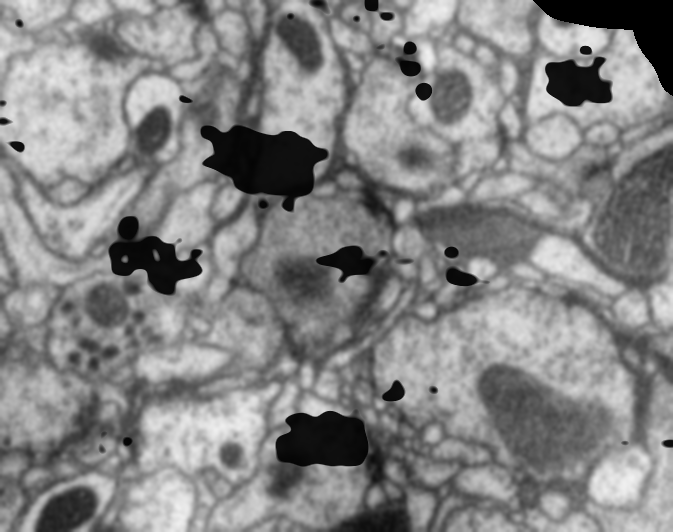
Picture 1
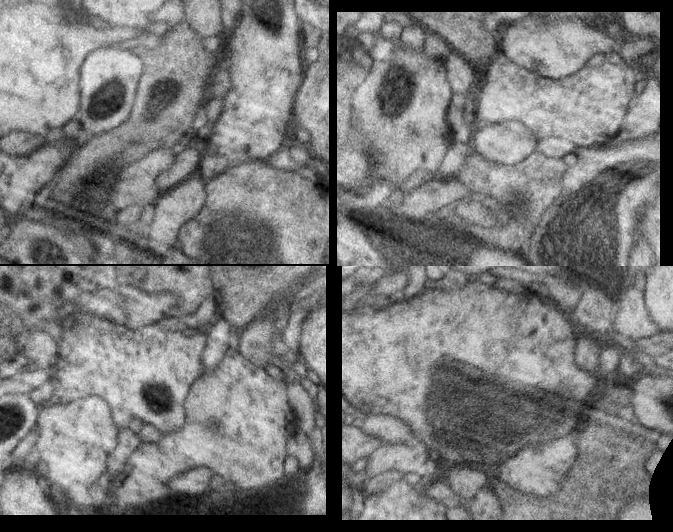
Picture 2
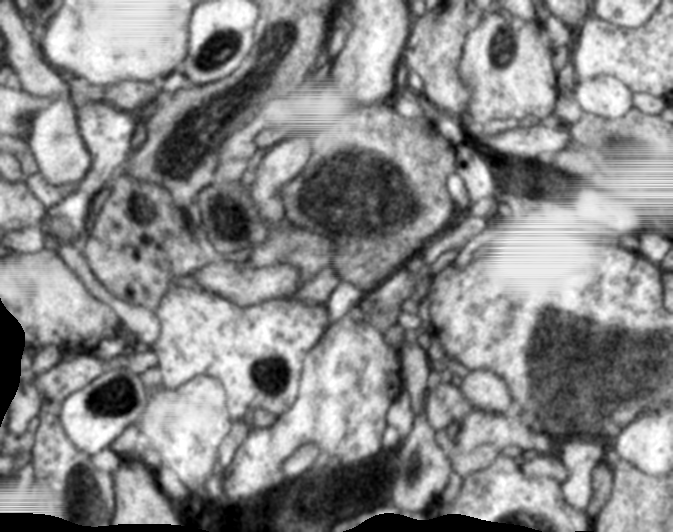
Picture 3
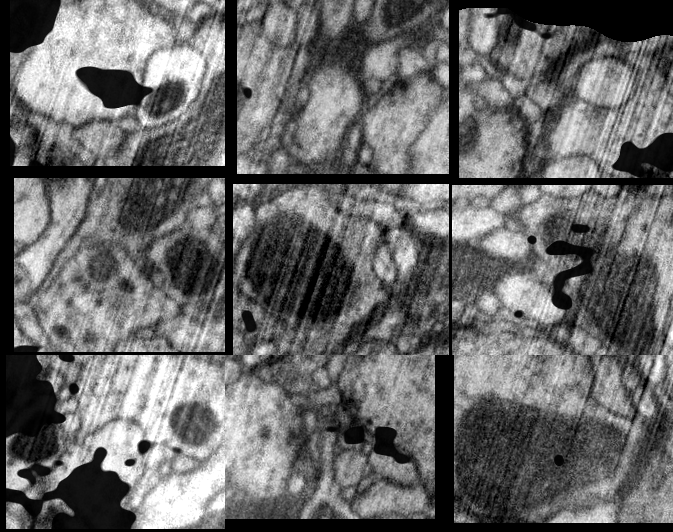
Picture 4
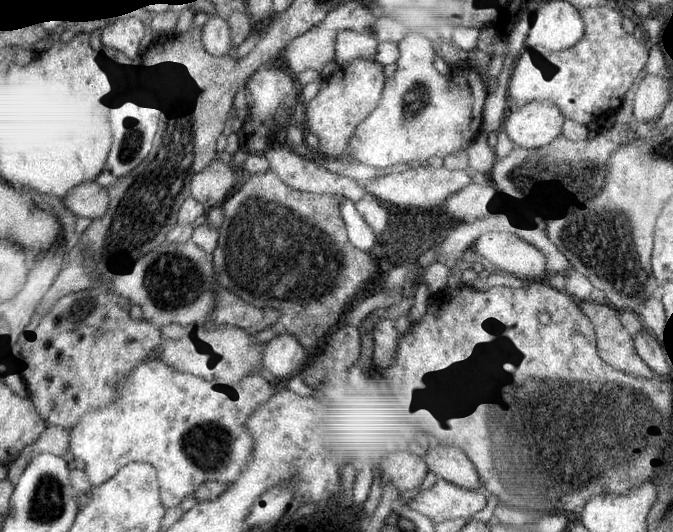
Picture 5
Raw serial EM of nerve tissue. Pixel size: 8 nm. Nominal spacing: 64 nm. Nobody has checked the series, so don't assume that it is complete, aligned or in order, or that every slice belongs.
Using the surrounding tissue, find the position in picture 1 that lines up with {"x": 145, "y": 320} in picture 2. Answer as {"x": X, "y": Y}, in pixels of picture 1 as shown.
{"x": 218, "y": 376}

